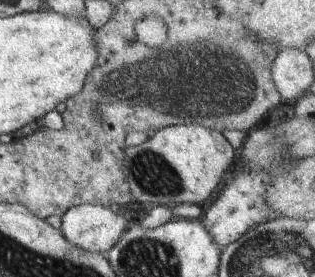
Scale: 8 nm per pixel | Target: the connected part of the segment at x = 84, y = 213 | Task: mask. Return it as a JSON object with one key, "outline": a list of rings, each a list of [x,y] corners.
{"outline":[[[88,203],[69,208],[61,219],[62,236],[71,245],[106,255],[132,222],[128,215],[113,212],[110,207]]]}

